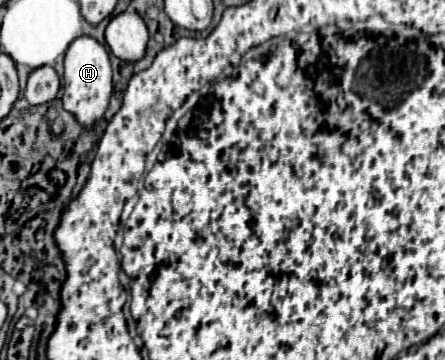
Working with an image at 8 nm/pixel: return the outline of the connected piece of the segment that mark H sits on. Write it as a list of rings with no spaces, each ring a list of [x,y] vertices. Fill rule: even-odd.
[[[78,37],[68,47],[64,59],[62,107],[68,113],[72,113],[84,129],[90,129],[96,121],[102,119],[104,111],[108,109],[110,95],[112,95],[112,69],[110,69],[110,57],[106,47],[92,37]]]

